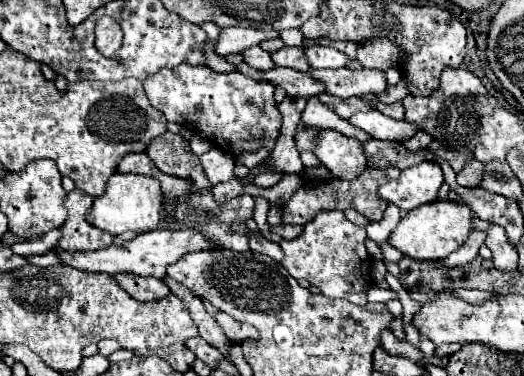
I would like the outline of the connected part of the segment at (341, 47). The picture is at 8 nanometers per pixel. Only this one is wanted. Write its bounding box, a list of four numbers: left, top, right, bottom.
[303,38,357,59]

